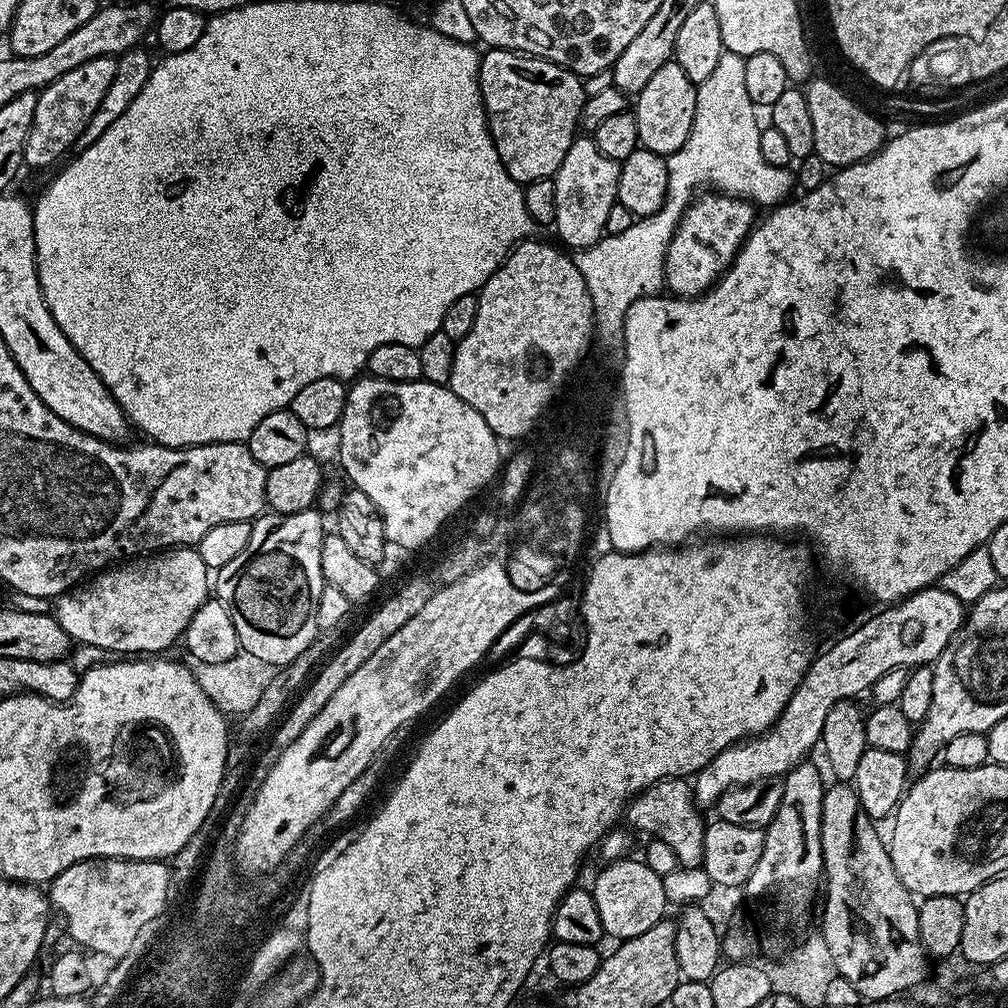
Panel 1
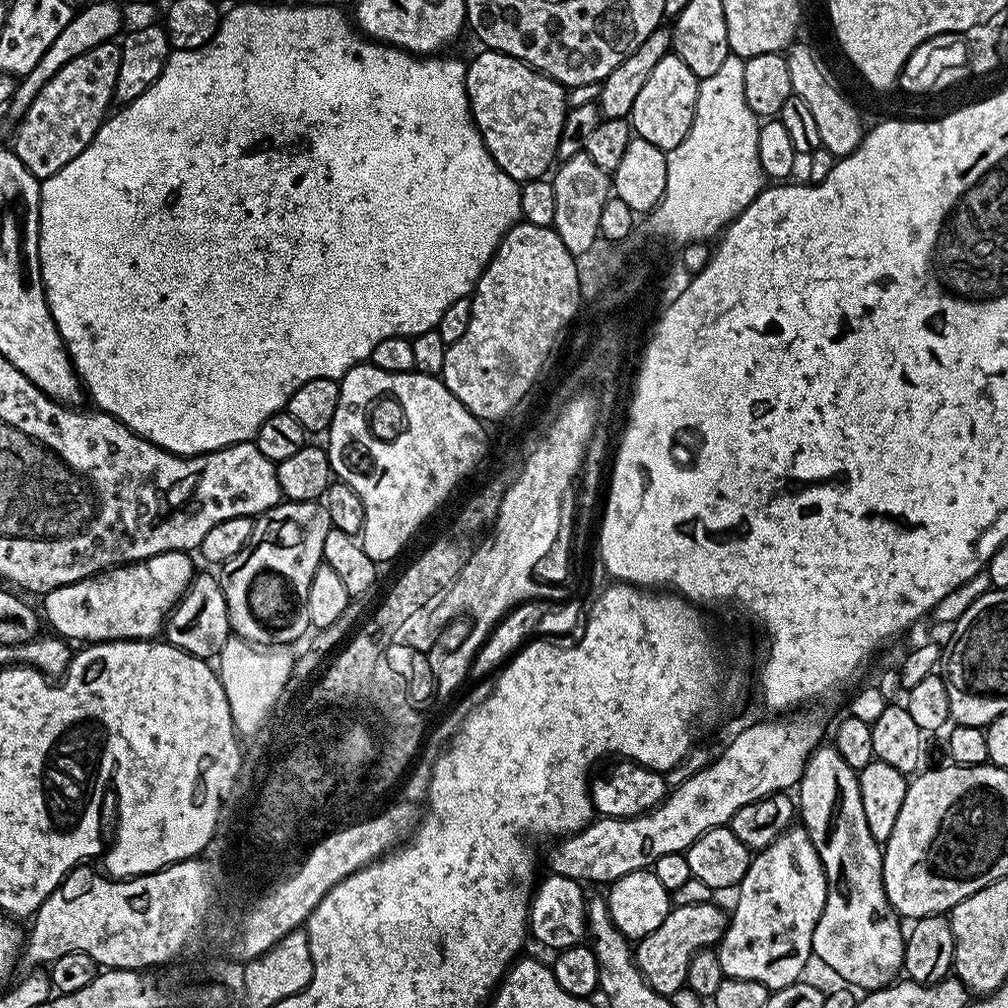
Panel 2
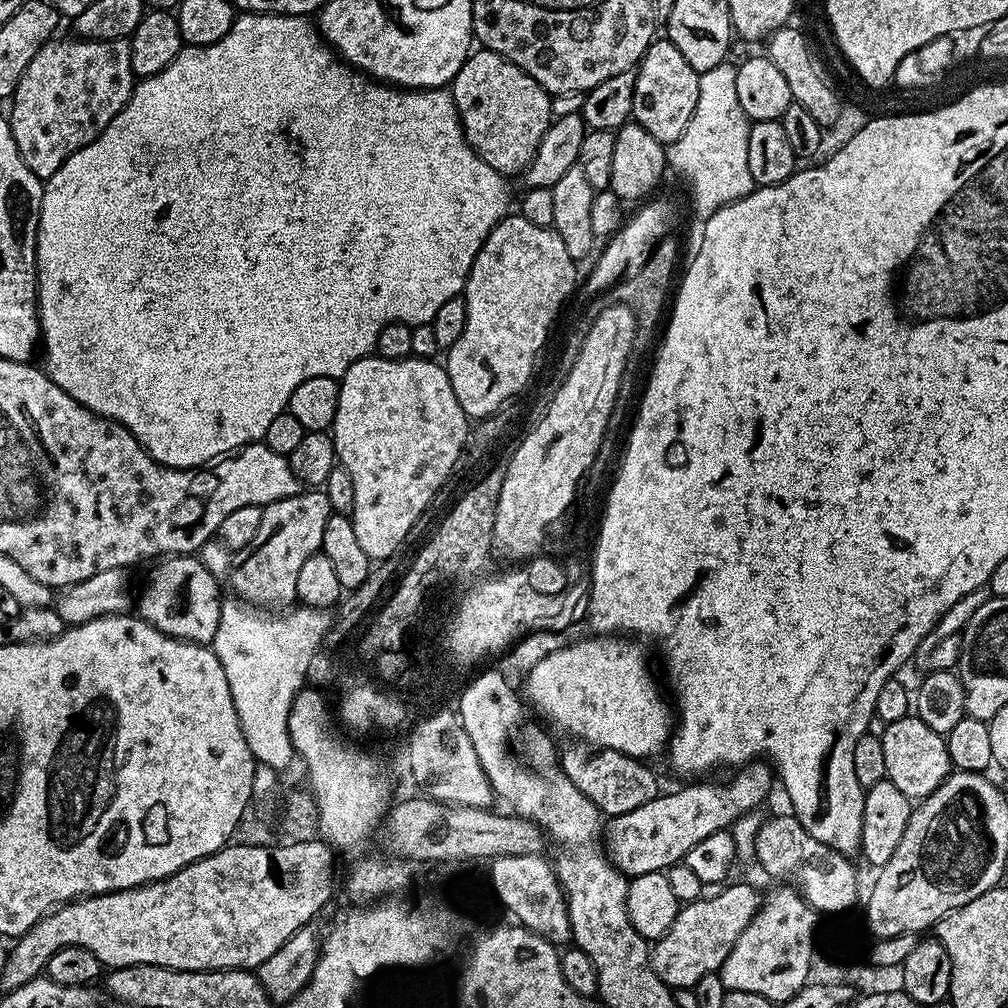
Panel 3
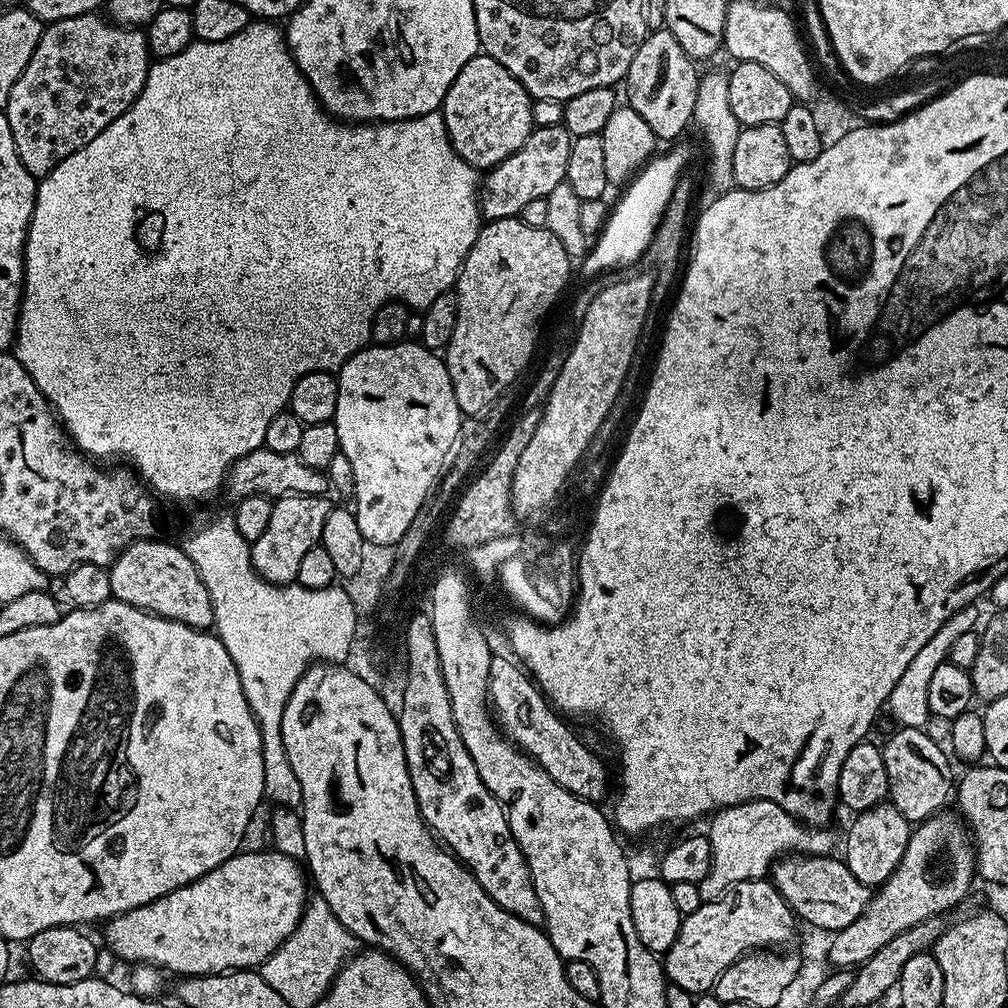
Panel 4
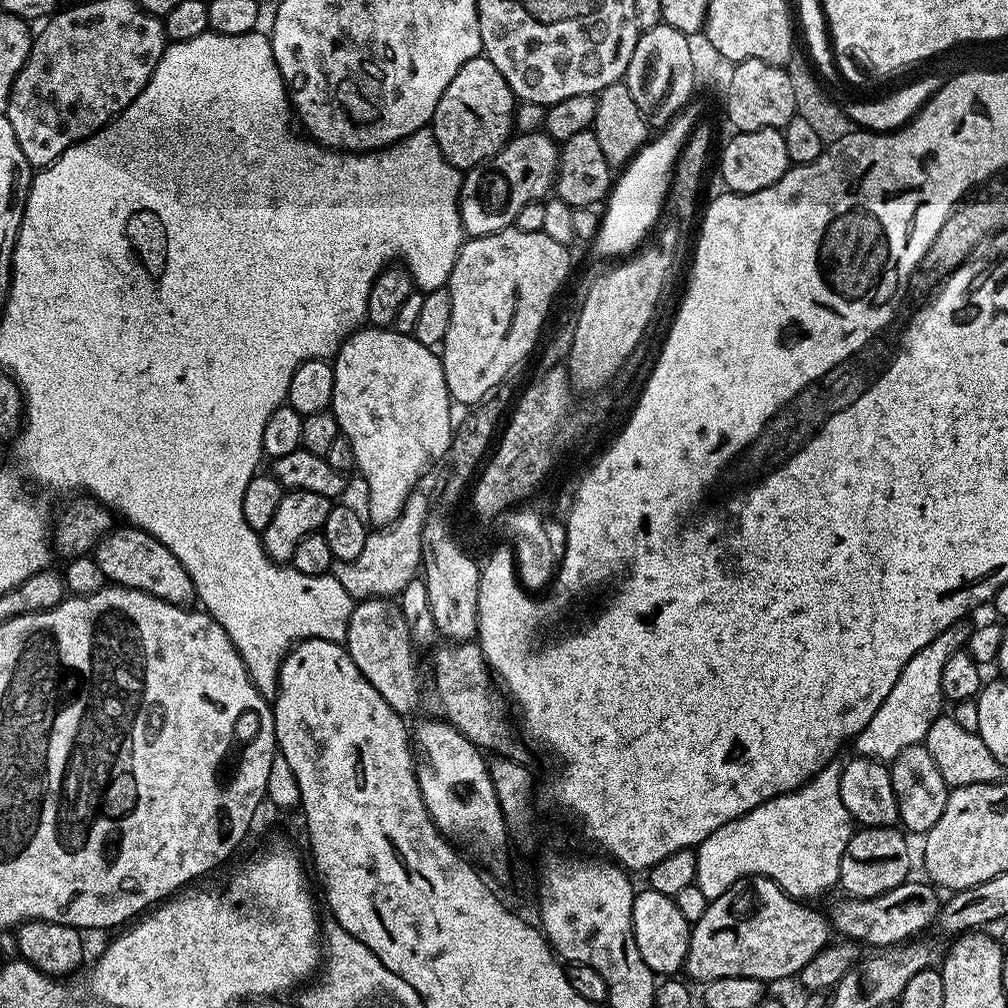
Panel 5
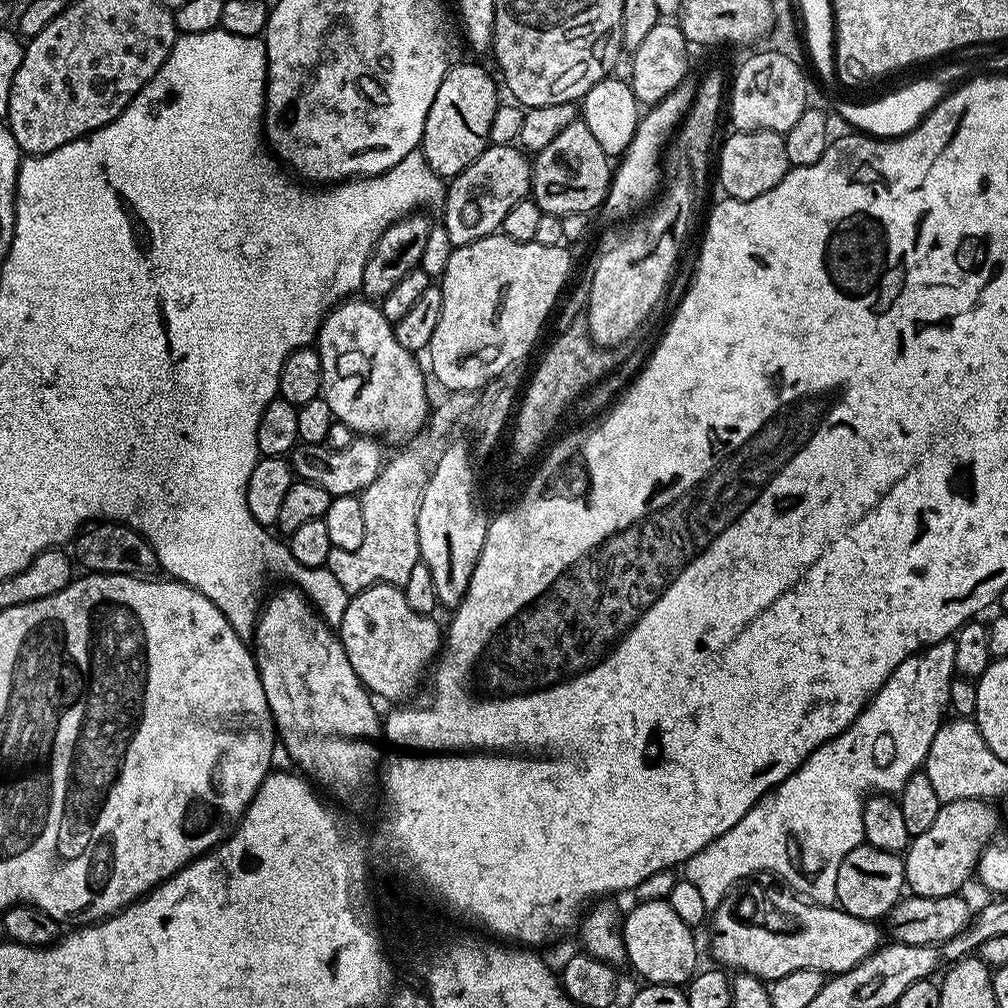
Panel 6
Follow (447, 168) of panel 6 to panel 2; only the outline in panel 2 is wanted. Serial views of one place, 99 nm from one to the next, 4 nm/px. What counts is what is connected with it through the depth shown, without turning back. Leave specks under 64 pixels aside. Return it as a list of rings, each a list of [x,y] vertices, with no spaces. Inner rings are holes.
[[[480,50],[480,53],[466,64],[466,94],[470,102],[472,121],[476,123],[476,129],[482,134],[482,142],[486,150],[490,150],[497,166],[506,170],[506,174],[510,174],[510,178],[517,182],[547,177],[558,160],[558,138],[562,136],[562,126],[566,122],[570,107],[569,93],[564,85],[544,72],[537,72],[518,58],[501,52]]]

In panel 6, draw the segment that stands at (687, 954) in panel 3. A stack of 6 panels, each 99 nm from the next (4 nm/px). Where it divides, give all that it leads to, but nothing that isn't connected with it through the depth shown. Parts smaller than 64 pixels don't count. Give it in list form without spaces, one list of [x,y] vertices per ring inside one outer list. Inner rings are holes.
[[[757,872],[747,880],[741,880],[711,913],[711,922],[712,956],[717,960],[713,961],[733,973],[745,972],[765,982],[786,978],[786,974],[794,974],[794,970],[813,968],[825,974],[845,972],[882,947],[877,923],[854,918],[839,906],[811,903],[797,895],[791,887],[778,882],[771,872]]]

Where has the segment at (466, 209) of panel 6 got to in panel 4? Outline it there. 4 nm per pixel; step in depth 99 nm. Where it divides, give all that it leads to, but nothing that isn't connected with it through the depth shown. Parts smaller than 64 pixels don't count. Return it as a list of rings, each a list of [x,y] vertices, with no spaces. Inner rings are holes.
[[[563,123],[544,124],[533,127],[526,142],[510,158],[487,169],[480,186],[480,211],[485,221],[501,220],[519,216],[534,198],[548,199],[554,186],[568,179],[566,166],[570,166],[570,148],[574,137]],[[488,176],[488,177],[487,177]]]

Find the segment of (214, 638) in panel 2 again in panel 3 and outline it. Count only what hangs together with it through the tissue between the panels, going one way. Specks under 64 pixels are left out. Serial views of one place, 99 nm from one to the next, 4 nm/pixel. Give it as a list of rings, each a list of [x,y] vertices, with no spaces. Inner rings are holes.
[[[169,554],[157,559],[152,566],[152,573],[144,584],[144,593],[138,596],[140,619],[175,640],[211,645],[214,634],[218,634],[221,581],[192,554]]]

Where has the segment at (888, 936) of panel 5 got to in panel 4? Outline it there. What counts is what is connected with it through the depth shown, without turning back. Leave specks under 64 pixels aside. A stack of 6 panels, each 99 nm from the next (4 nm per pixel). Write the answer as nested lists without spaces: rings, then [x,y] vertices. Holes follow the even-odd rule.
[[[789,854],[772,865],[770,879],[805,925],[825,927],[826,930],[837,933],[850,926],[850,922],[857,920],[867,910],[874,892],[869,885],[858,882],[858,878],[850,874],[843,859],[836,857],[835,860],[834,857],[832,854]]]

